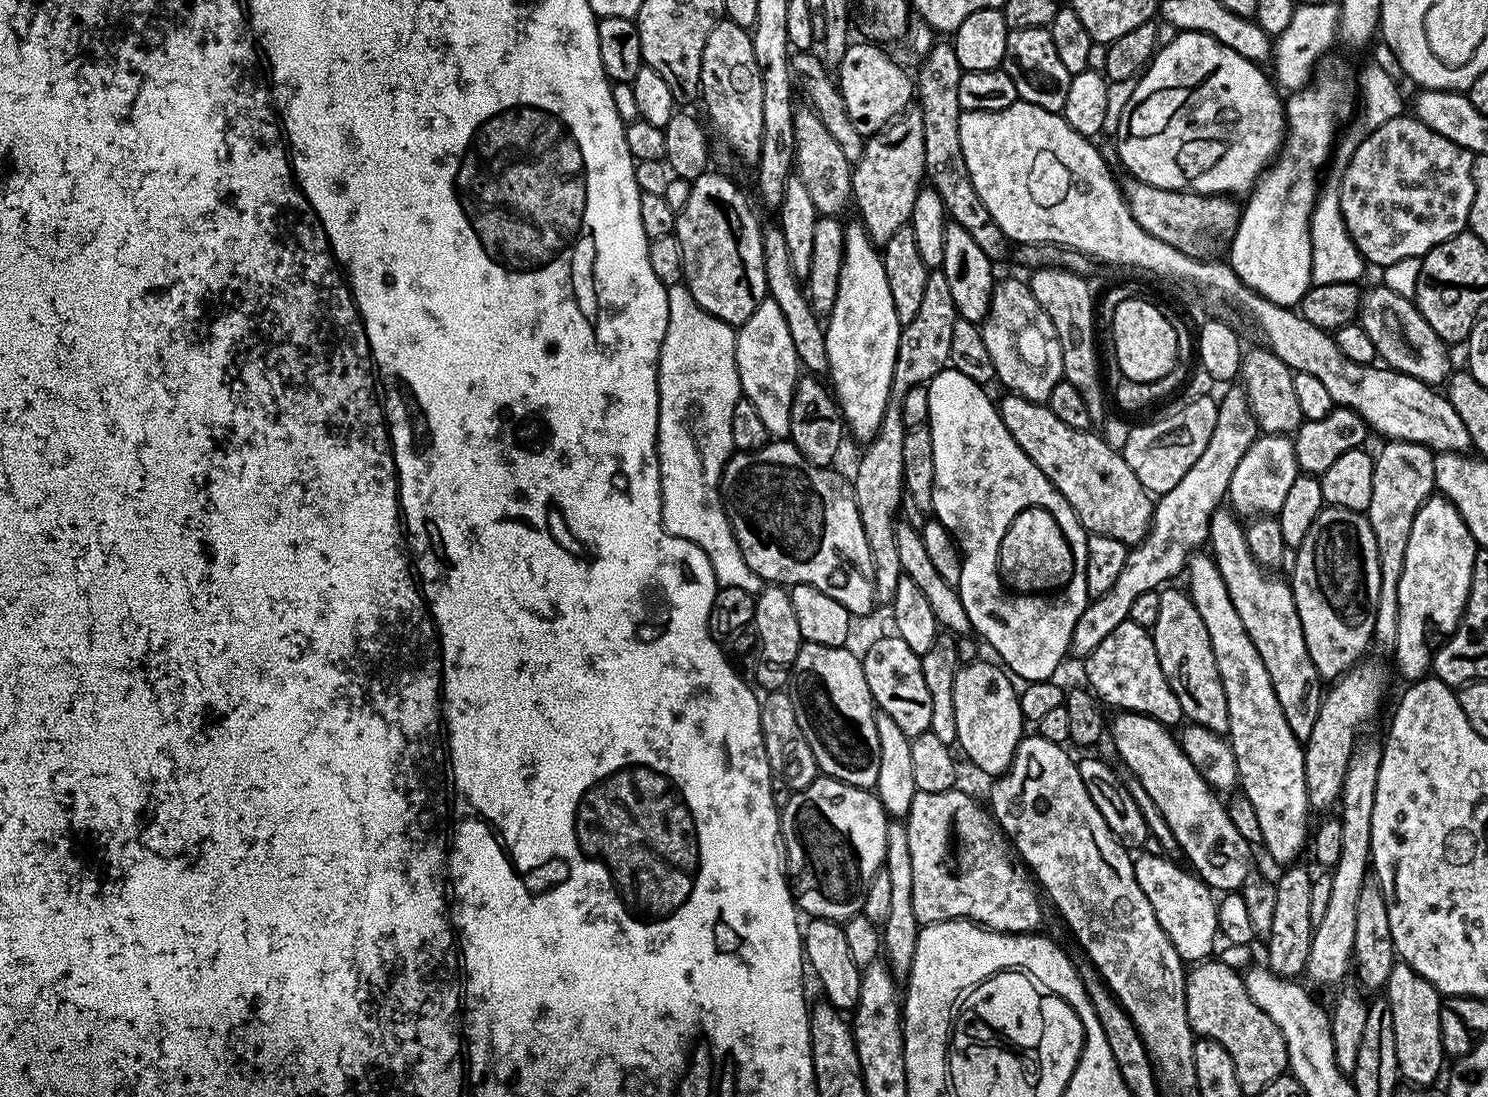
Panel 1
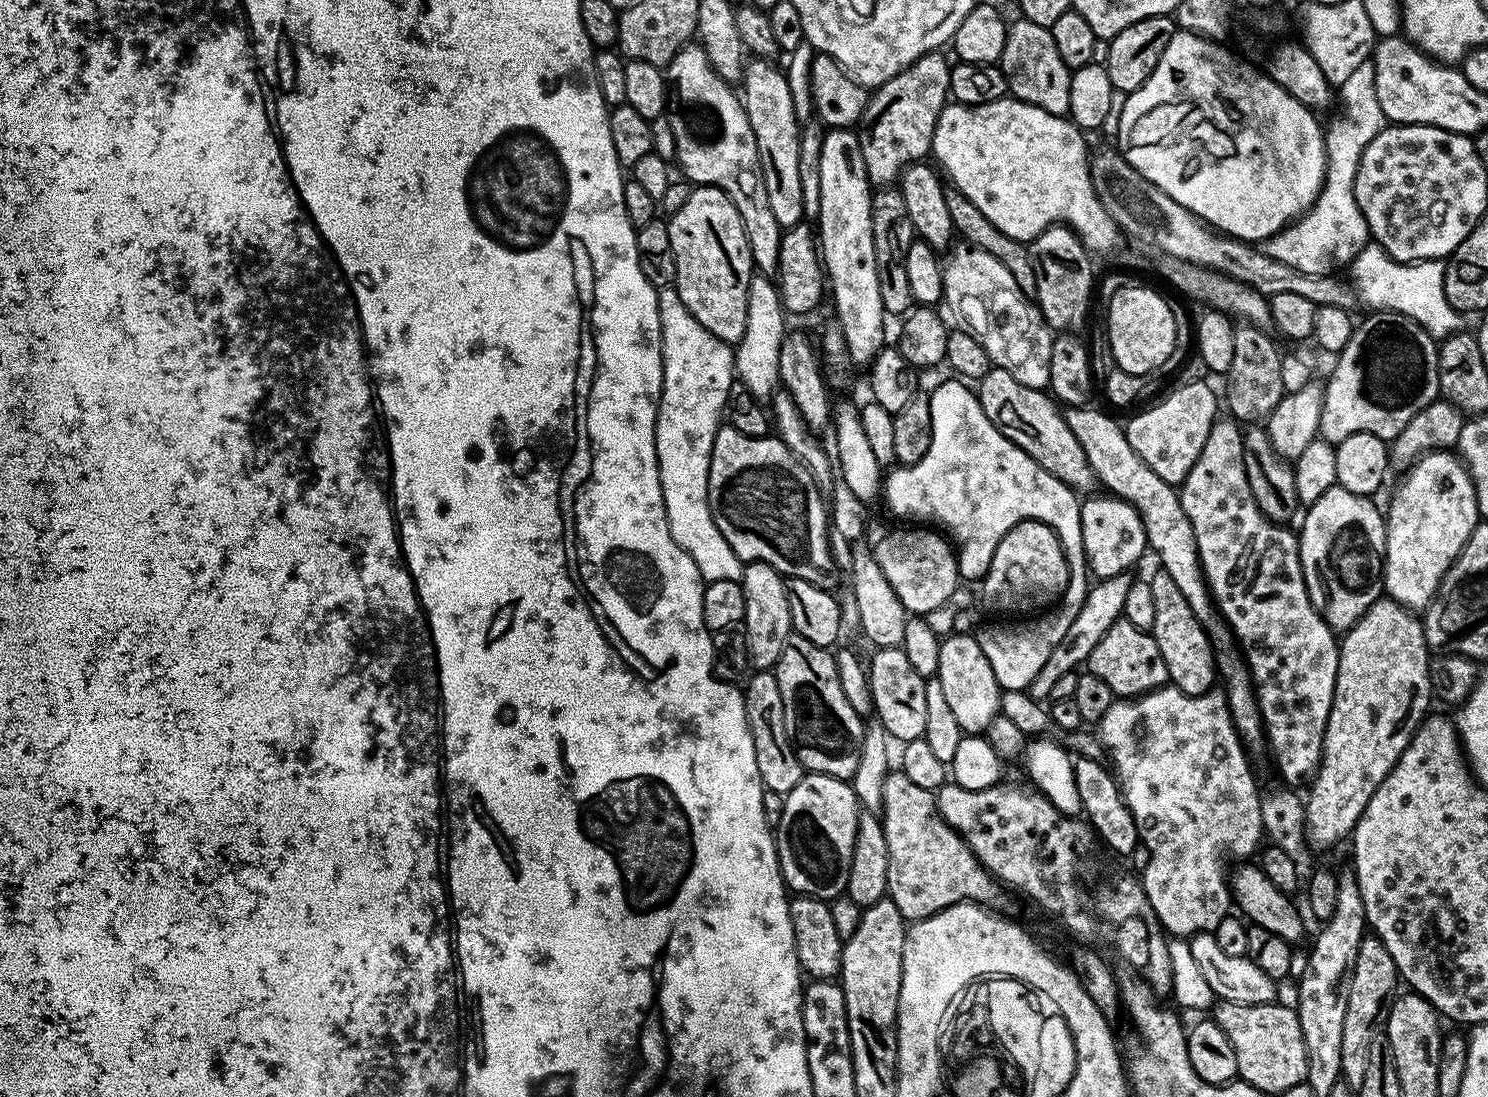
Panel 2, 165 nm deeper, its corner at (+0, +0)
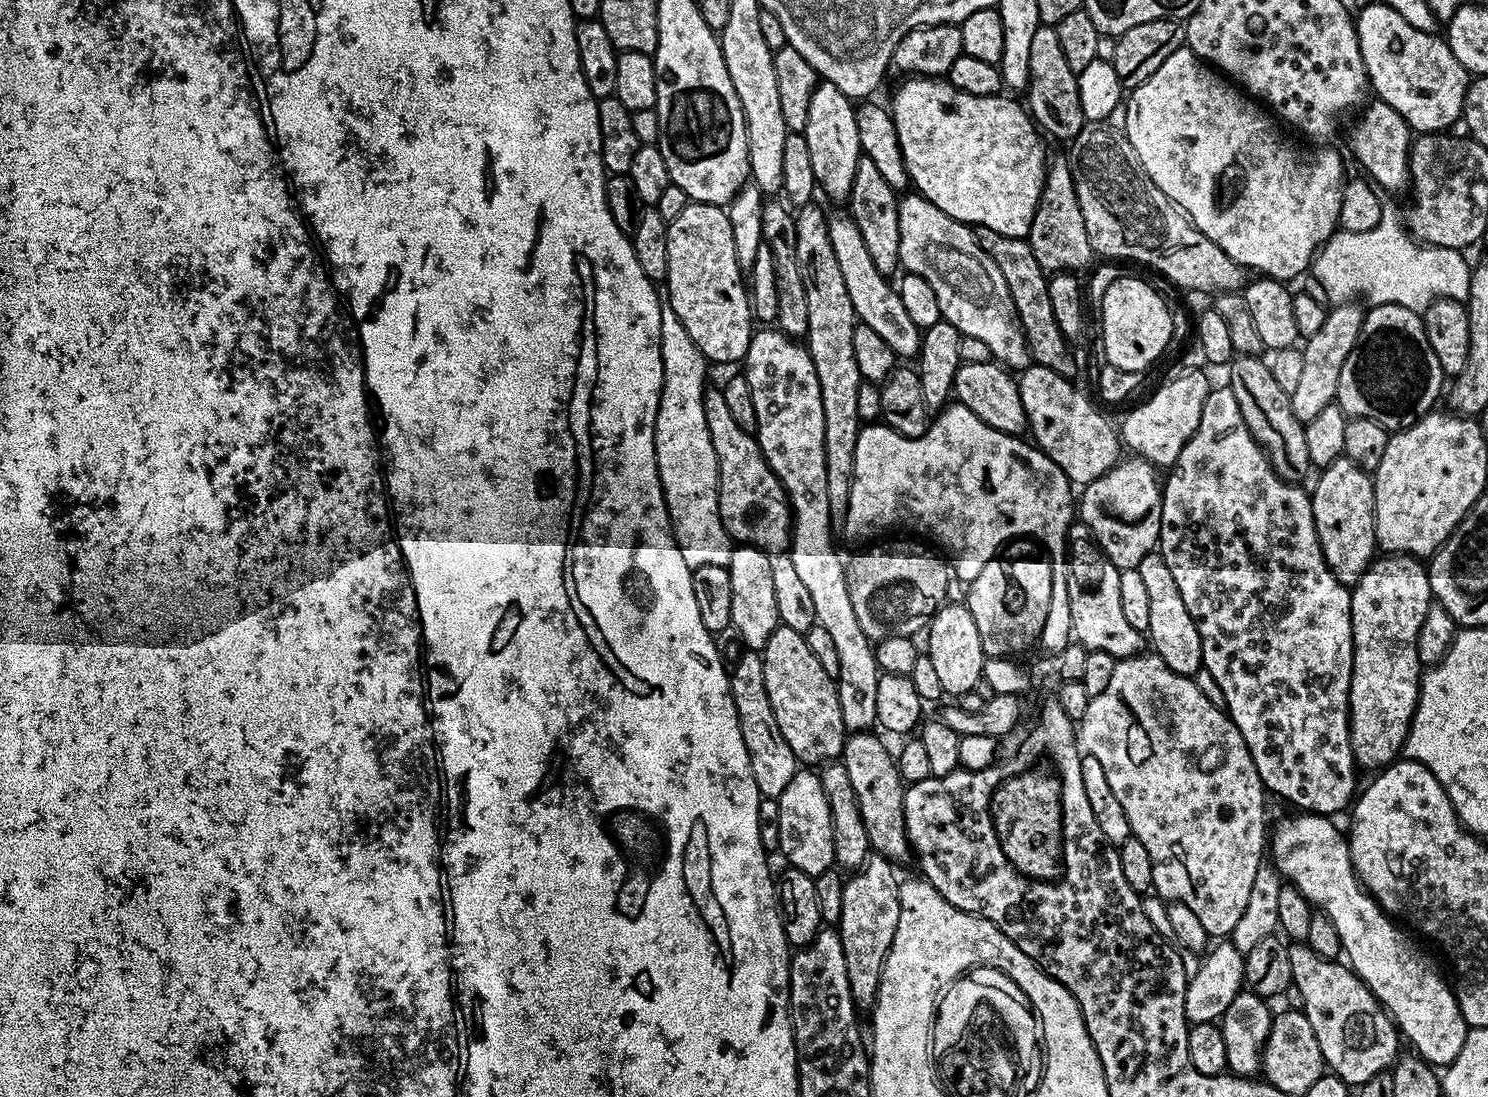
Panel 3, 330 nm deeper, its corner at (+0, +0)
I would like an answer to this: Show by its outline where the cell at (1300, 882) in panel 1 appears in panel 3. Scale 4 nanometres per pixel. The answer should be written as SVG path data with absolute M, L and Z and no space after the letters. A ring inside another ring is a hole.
M1384 554L1373 559L1351 593L1350 742L1361 769L1383 770L1401 755L1416 713L1422 679L1418 630L1434 597L1427 567L1417 557L1403 554Z

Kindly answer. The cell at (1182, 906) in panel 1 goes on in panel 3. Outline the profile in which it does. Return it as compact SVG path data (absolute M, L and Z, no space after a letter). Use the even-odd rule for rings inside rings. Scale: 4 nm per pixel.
M1141 654L1139 656L1130 656L1126 660L1118 660L1114 666L1114 675L1110 678L1110 683L1106 685L1106 690L1102 690L1102 694L1091 697L1086 706L1086 714L1078 721L1078 744L1087 755L1098 758L1098 762L1102 762L1102 770L1106 770L1106 778L1110 782L1110 790L1114 790L1118 802L1122 802L1122 810L1126 810L1126 818L1132 827L1132 835L1138 838L1138 842L1142 842L1142 846L1146 846L1146 851L1150 854L1150 862L1154 862L1154 882L1152 883L1155 895L1159 896L1165 902L1175 902L1177 904L1185 904L1190 906L1190 911L1198 918L1198 922L1202 922L1202 926L1208 931L1209 937L1212 938L1228 938L1231 937L1232 931L1238 925L1238 920L1242 916L1242 912L1246 908L1246 902L1249 901L1250 890L1253 889L1255 874L1258 872L1259 864L1266 856L1266 836L1264 840L1264 796L1266 797L1266 789L1264 783L1260 781L1258 770L1254 766L1254 762L1248 753L1246 742L1242 738L1242 734L1234 726L1234 722L1228 717L1227 711L1218 706L1214 706L1198 690L1193 677L1183 676L1174 670L1170 670L1170 666L1166 666L1166 662L1162 662L1162 658L1155 654Z

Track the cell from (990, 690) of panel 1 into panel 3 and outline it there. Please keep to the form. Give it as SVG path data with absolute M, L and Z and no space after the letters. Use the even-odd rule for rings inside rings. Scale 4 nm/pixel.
M945 603L932 617L927 629L928 648L926 655L934 662L934 671L942 681L942 690L955 698L973 691L976 683L984 675L985 654L978 626L974 626L974 614L970 614L967 603Z

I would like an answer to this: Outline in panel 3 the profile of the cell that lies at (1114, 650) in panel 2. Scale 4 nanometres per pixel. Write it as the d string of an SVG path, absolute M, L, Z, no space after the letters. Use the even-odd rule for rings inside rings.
M1083 522L1068 525L1071 539L1066 544L1066 594L1070 598L1072 640L1088 652L1105 652L1117 661L1139 656L1143 649L1140 647L1146 644L1146 640L1138 630L1134 630L1134 626L1130 626L1130 622L1126 622L1122 614L1118 591L1121 569L1108 560L1108 555L1088 535L1088 527Z

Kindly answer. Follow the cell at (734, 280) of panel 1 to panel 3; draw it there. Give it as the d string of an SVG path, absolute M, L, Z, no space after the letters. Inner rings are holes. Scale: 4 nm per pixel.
M689 202L668 225L666 254L670 254L666 298L678 314L678 322L686 326L686 334L694 338L694 346L713 365L743 361L754 335L754 317L734 254L727 211L719 204Z

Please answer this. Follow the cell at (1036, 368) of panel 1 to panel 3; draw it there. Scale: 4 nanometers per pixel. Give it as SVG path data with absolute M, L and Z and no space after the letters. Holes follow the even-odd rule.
M901 195L898 200L900 268L905 273L926 278L938 298L941 317L949 320L961 336L978 338L990 346L993 361L1009 370L1029 367L1028 344L1016 319L1016 307L1012 305L1006 278L1002 278L1002 270L998 270L994 258L978 246L976 233L969 225L950 218L950 214L938 210L924 196L911 195Z

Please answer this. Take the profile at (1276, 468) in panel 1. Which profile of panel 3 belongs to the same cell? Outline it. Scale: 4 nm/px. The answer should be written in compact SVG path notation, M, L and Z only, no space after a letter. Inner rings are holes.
M1359 303L1337 304L1327 309L1318 334L1307 337L1302 344L1302 374L1292 395L1294 418L1307 422L1315 418L1326 406L1333 404L1338 390L1338 377L1342 374L1342 365L1346 363L1346 354L1354 350L1358 334L1362 330L1365 309Z

